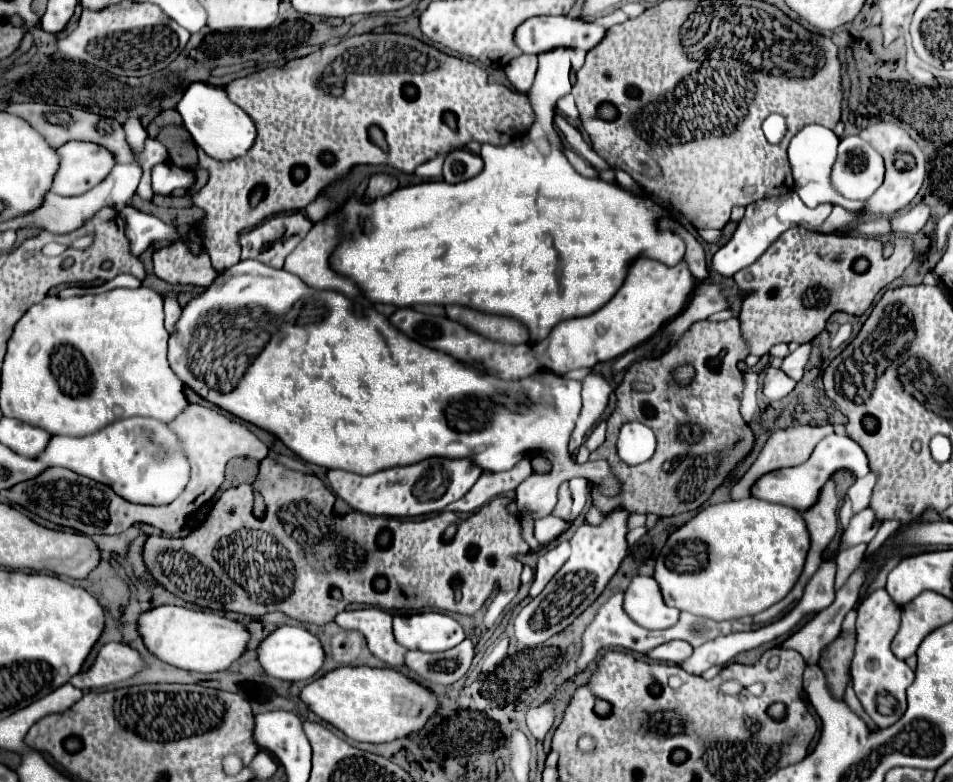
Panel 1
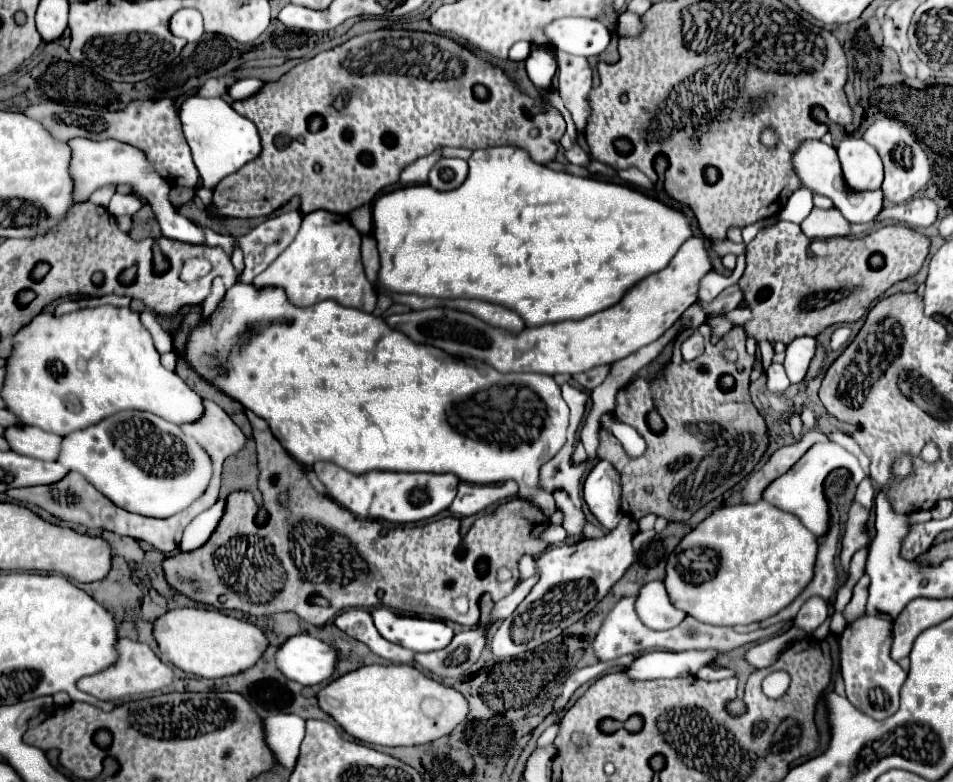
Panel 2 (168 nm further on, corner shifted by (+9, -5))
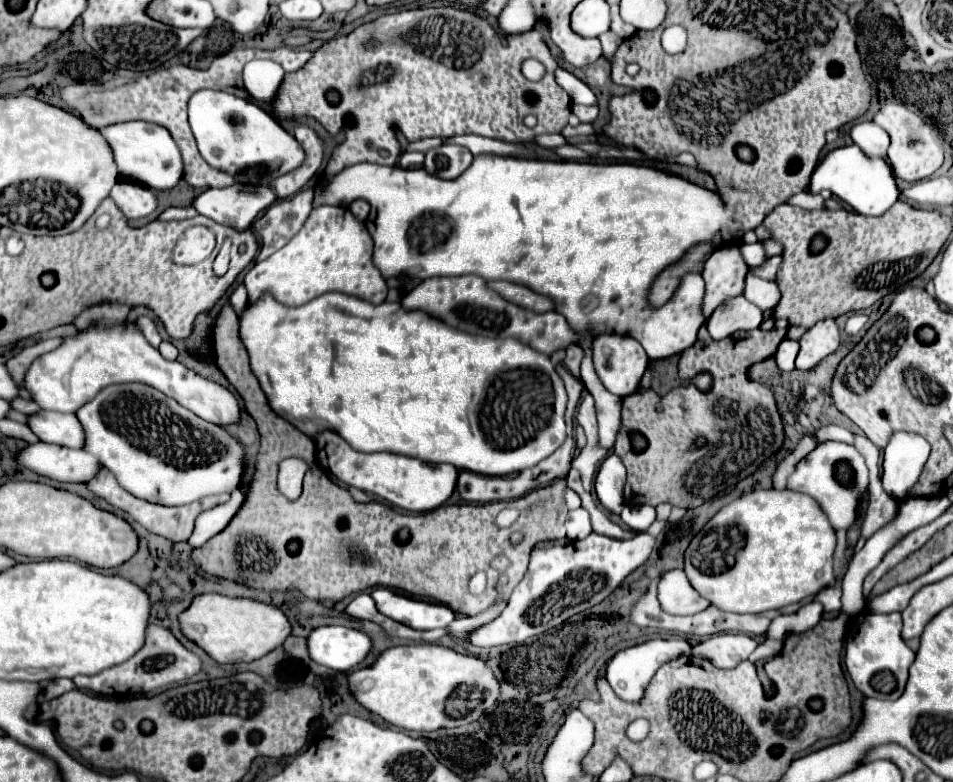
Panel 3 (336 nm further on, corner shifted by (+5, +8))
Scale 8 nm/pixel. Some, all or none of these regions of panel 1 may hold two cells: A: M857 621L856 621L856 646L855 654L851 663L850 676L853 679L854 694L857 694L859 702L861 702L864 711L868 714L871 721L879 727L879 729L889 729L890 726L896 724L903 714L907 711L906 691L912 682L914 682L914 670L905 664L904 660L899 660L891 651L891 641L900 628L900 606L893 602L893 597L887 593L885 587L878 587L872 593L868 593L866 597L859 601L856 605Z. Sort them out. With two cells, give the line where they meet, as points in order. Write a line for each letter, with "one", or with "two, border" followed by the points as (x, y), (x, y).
A: one

